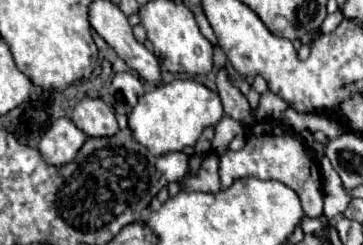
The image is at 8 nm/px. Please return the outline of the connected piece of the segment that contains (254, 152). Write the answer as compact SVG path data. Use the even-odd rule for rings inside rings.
M256 123L246 139L244 149L240 151L228 151L220 155L220 181L222 187L230 187L232 181L242 177L258 177L258 179L278 179L284 185L292 187L304 207L304 213L308 217L320 217L322 215L322 177L318 163L312 161L310 151L300 141L300 137L294 131L284 129L282 125L274 123Z

